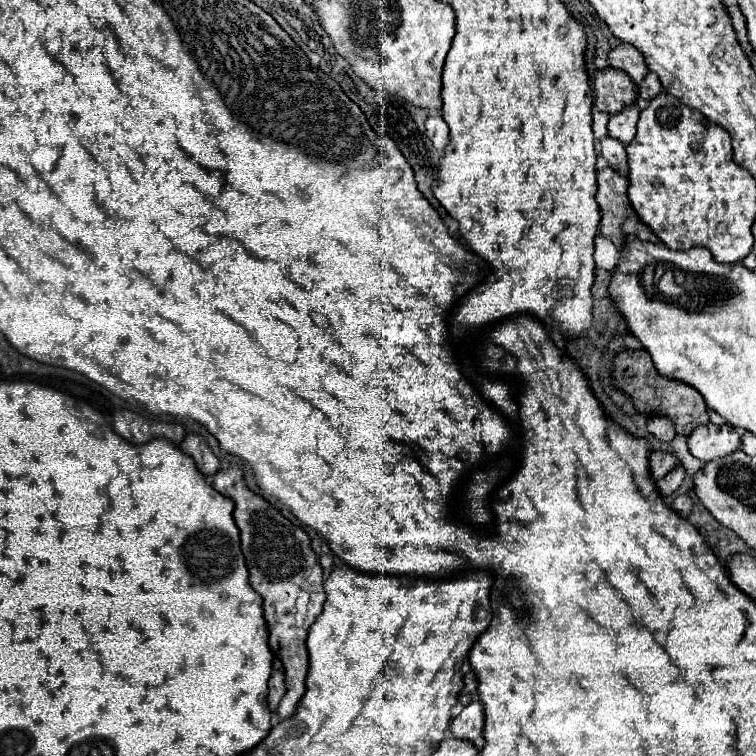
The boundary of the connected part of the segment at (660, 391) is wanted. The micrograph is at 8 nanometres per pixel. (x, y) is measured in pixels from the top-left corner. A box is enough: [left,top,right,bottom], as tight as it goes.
[612,348,710,436]

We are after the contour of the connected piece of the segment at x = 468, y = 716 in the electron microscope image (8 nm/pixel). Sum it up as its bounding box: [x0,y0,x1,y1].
[450,700,484,740]

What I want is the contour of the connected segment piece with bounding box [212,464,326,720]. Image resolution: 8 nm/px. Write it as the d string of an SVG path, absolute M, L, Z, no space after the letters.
M232 464L226 470L216 472L212 486L224 496L234 500L234 520L240 528L242 552L250 570L252 588L264 598L264 616L270 630L270 648L284 664L286 694L278 706L278 718L290 718L298 700L304 694L304 680L308 672L306 636L326 600L324 570L318 564L318 556L310 548L310 536L300 526L284 518L268 500L254 494L246 482L240 464Z

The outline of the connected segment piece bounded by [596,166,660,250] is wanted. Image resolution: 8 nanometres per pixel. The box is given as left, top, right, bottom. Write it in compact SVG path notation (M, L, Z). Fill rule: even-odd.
M610 166L598 170L598 192L596 202L600 210L600 234L608 236L618 250L624 248L624 236L634 234L646 242L660 242L644 222L632 210L626 196L628 180L626 176L616 174Z

